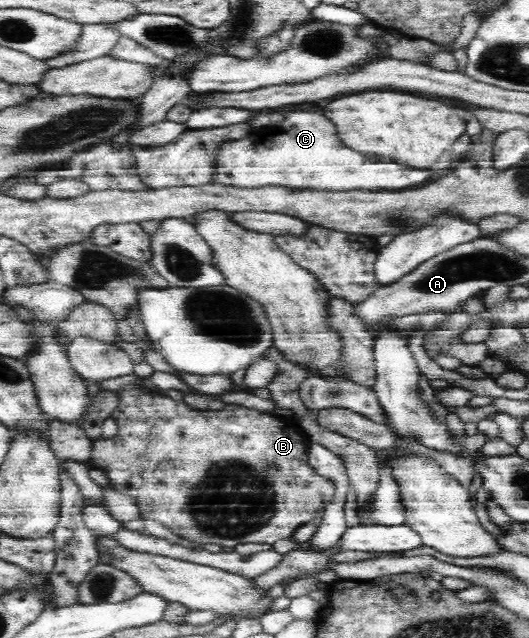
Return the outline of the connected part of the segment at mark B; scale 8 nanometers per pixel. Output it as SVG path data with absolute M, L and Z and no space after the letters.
M136 384L124 385L116 394L119 404L111 417L118 423L118 432L108 440L99 438L93 441L92 458L89 463L92 467L102 468L113 482L117 492L134 498L141 509L143 519L162 522L171 532L183 538L203 544L219 544L222 547L236 548L238 544L259 543L274 544L279 539L287 539L300 526L315 519L324 517L325 508L333 501L335 485L328 477L319 475L308 464L308 438L289 420L277 417L272 413L259 412L237 404L226 404L225 409L216 412L194 410L189 408L183 400L175 401L162 392L147 391L143 386Z

